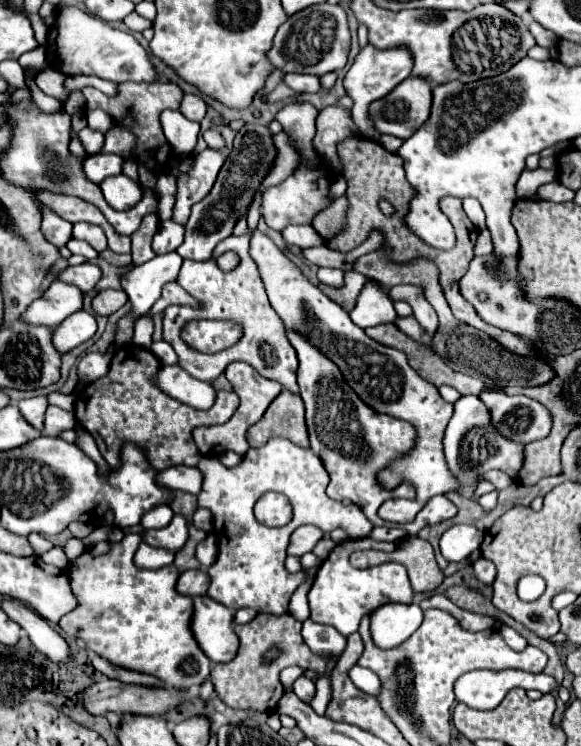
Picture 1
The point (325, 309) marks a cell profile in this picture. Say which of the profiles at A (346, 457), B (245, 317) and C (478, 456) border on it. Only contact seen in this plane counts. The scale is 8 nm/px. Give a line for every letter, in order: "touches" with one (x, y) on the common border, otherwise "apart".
A: touches (371, 408)
B: touches (263, 284)
C: touches (443, 450)

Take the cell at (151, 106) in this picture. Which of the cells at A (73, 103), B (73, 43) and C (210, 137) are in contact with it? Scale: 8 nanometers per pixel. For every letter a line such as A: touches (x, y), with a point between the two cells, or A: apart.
A: touches (83, 98)
B: touches (137, 82)
C: apart

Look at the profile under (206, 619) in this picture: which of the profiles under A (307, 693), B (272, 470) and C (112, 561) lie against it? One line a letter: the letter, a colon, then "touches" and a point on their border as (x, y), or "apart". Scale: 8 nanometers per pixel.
A: apart
B: touches (220, 602)
C: touches (193, 637)

